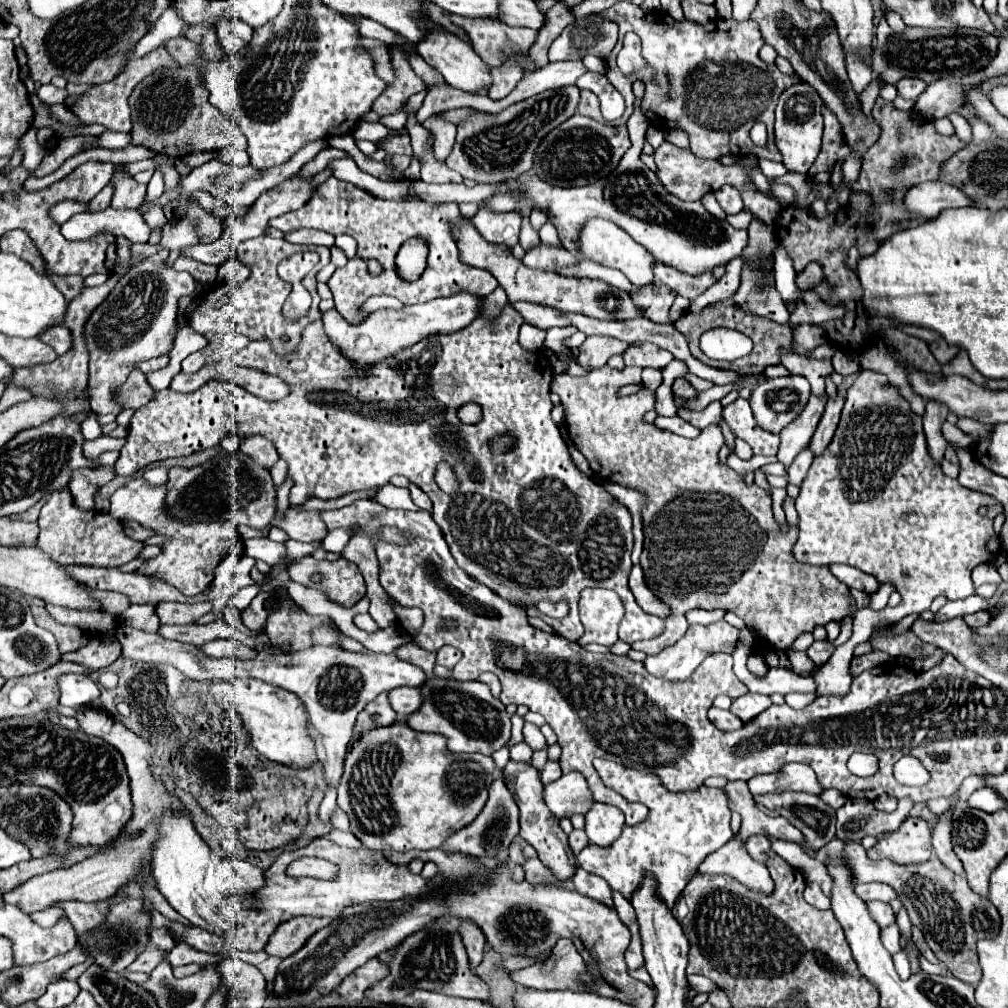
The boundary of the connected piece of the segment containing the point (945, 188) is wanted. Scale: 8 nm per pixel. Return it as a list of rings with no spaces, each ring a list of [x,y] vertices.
[[[920,182],[906,190],[902,206],[924,218],[934,218],[940,210],[970,206],[972,200],[964,196],[958,188],[942,182]]]

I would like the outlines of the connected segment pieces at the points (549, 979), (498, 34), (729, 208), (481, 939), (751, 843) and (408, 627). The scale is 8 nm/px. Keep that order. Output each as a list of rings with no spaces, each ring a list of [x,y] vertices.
[[[566,938],[558,940],[546,962],[516,970],[510,978],[526,988],[538,990],[586,990],[582,980],[590,980],[586,976],[586,962],[582,962],[582,956],[578,956],[574,944]]]
[[[454,14],[446,16],[470,36],[470,42],[474,44],[472,48],[488,66],[500,66],[510,54],[516,54],[520,50],[524,56],[522,60],[524,70],[528,70],[526,52],[536,40],[534,30],[508,26],[502,20],[490,20],[490,18],[464,18]]]
[[[724,184],[718,192],[714,192],[714,196],[726,214],[738,214],[742,210],[742,198],[734,186]]]
[[[470,920],[460,922],[458,932],[460,932],[462,940],[464,940],[464,946],[466,946],[466,952],[468,952],[468,958],[470,958],[470,968],[476,968],[480,964],[480,960],[482,960],[482,948],[486,944],[486,936]]]
[[[750,836],[750,840],[746,840],[746,852],[756,860],[756,862],[762,862],[766,864],[770,858],[778,856],[774,850],[772,850],[772,844],[766,836]]]
[[[388,598],[392,608],[394,608],[394,614],[396,614],[396,620],[400,622],[400,626],[408,632],[408,636],[414,640],[418,628],[422,628],[422,610],[420,608],[402,608],[398,604],[398,600],[394,598]]]

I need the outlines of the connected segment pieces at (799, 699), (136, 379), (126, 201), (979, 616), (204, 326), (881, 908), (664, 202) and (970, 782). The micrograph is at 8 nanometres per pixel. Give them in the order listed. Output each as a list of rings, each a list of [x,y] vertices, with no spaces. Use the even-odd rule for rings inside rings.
[[[792,692],[792,694],[786,694],[786,704],[792,706],[792,708],[804,708],[804,706],[808,706],[814,698],[816,698],[814,694],[796,694],[796,692]]]
[[[138,369],[134,370],[128,377],[128,380],[120,387],[114,390],[114,398],[128,400],[124,408],[142,408],[146,406],[156,392],[150,388],[145,375]]]
[[[116,164],[116,170],[110,178],[110,184],[114,188],[114,196],[110,206],[118,210],[126,208],[138,208],[146,200],[146,184],[138,184],[128,172],[124,164]]]
[[[974,612],[974,614],[968,614],[964,620],[972,630],[978,630],[990,622],[990,614],[988,612]]]
[[[260,236],[260,238],[238,244],[236,254],[238,259],[250,268],[250,278],[240,284],[216,284],[216,286],[208,288],[198,302],[198,308],[194,308],[194,314],[190,314],[190,328],[194,328],[194,332],[200,332],[202,336],[206,336],[208,340],[210,340],[210,336],[224,336],[228,330],[232,330],[232,332],[244,334],[250,340],[270,340],[270,344],[276,352],[294,352],[304,328],[310,322],[322,320],[322,312],[318,308],[320,296],[316,292],[316,286],[318,286],[316,272],[330,262],[330,248],[326,248],[326,246],[310,248],[304,244],[290,244],[286,240]],[[306,250],[316,250],[320,254],[320,262],[316,264],[316,268],[302,280],[304,288],[312,294],[312,318],[304,318],[300,322],[286,324],[282,318],[282,304],[284,304],[286,296],[290,294],[292,286],[290,286],[290,282],[284,282],[278,276],[276,268],[284,258],[288,258],[296,252],[306,252]],[[284,334],[288,336],[286,344],[280,340]]]
[[[866,902],[866,908],[868,908],[870,916],[874,918],[874,922],[880,926],[880,930],[884,930],[886,926],[890,926],[896,920],[896,914],[892,912],[890,904],[884,904],[884,902]]]
[[[638,106],[626,126],[632,140],[630,150],[622,156],[618,168],[610,172],[610,176],[594,184],[582,188],[558,188],[528,172],[518,180],[508,180],[502,184],[508,186],[510,194],[526,198],[532,204],[532,210],[542,210],[548,214],[548,220],[556,224],[558,236],[566,250],[578,248],[578,232],[588,218],[604,218],[624,228],[638,244],[648,248],[656,260],[688,274],[700,274],[712,270],[718,264],[728,264],[732,258],[738,258],[748,242],[746,230],[736,230],[726,220],[714,218],[698,200],[684,202],[676,196],[670,196],[670,192],[664,192],[656,172],[652,172],[640,160],[648,120]]]
[[[968,776],[968,778],[964,780],[964,784],[960,786],[960,790],[958,790],[960,800],[968,800],[968,796],[970,796],[974,790],[982,788],[982,784],[984,784],[982,776]]]

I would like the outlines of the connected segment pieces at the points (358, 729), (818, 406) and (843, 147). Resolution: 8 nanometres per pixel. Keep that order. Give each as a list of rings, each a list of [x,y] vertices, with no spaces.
[[[382,692],[374,698],[374,702],[366,704],[366,708],[358,714],[356,724],[354,724],[354,734],[360,736],[362,732],[370,732],[380,726],[390,726],[396,722],[396,716],[398,714],[392,710],[392,706],[386,698],[386,692]]]
[[[810,396],[808,406],[804,408],[804,412],[794,420],[794,424],[786,426],[780,432],[780,450],[778,450],[778,462],[784,464],[784,468],[790,468],[790,464],[794,462],[794,458],[798,456],[798,452],[802,452],[802,448],[808,446],[810,436],[814,434],[822,412],[824,412],[826,400]]]
[[[826,106],[822,110],[824,110],[824,144],[808,171],[808,177],[814,179],[816,170],[820,170],[822,184],[838,184],[842,178],[842,162],[850,154],[850,148],[842,136],[842,128],[836,116]]]

